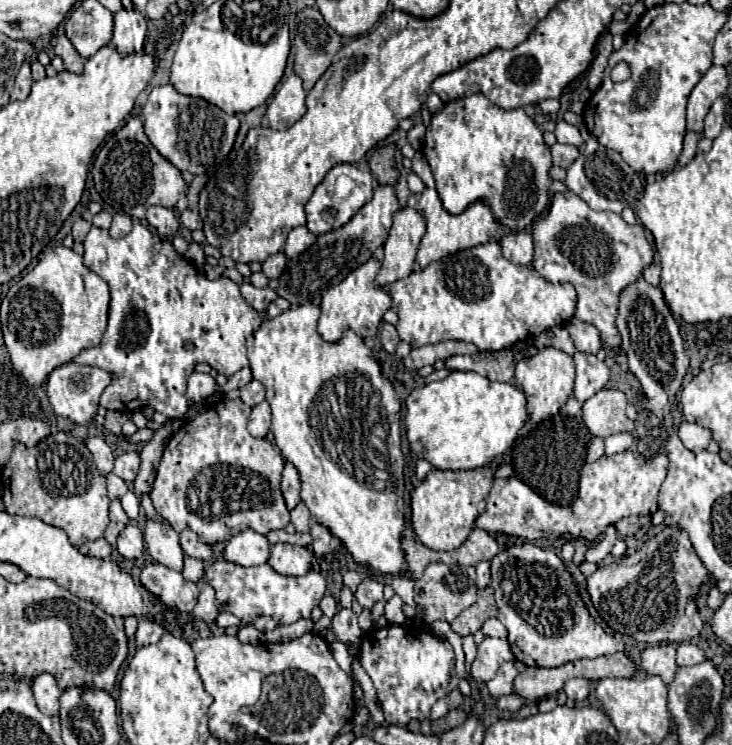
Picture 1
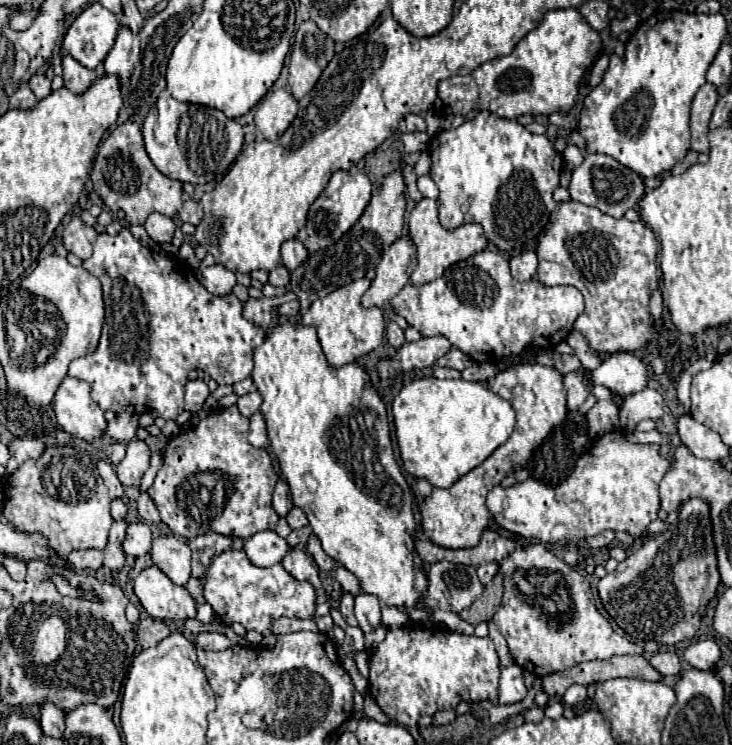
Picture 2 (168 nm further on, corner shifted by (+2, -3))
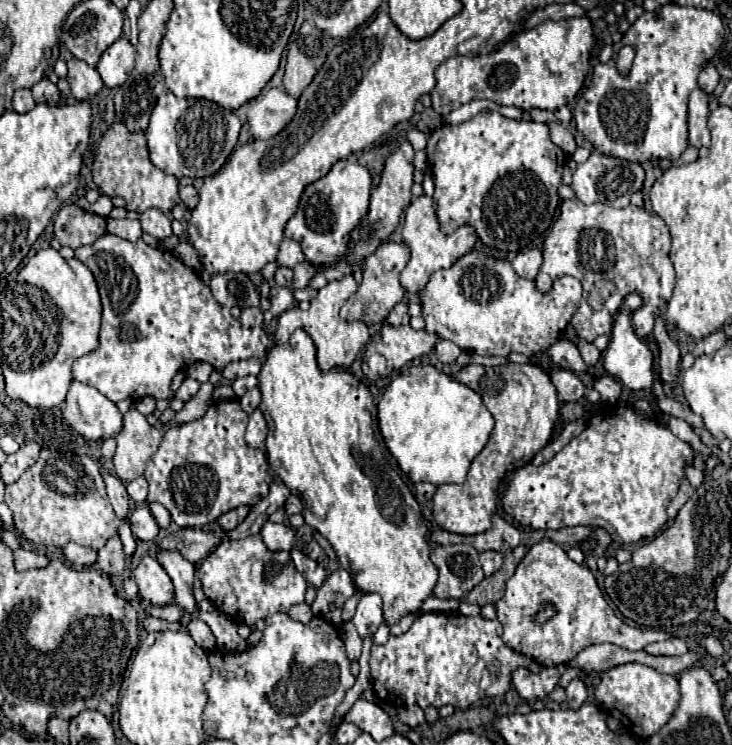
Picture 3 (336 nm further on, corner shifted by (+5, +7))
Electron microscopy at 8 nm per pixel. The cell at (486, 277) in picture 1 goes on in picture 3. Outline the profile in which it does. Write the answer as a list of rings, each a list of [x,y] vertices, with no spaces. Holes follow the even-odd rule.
[[[471,251],[463,255],[453,267],[433,273],[421,295],[423,319],[427,323],[425,329],[429,333],[435,333],[439,339],[453,341],[463,351],[475,351],[479,355],[503,355],[503,357],[507,357],[509,353],[535,355],[547,351],[571,321],[579,301],[581,301],[581,283],[575,277],[559,277],[549,293],[541,293],[537,291],[535,281],[519,277],[509,261],[487,257],[481,251]]]

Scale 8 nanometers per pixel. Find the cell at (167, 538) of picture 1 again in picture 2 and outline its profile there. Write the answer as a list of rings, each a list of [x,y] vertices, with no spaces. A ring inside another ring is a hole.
[[[154,535],[150,557],[176,585],[186,585],[190,579],[190,549],[174,535]]]

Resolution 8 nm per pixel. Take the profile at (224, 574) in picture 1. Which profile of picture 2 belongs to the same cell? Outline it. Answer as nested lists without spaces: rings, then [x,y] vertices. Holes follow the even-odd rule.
[[[228,549],[216,555],[204,575],[204,599],[218,613],[222,623],[238,621],[244,629],[270,635],[270,623],[278,617],[312,619],[316,609],[316,589],[308,581],[298,581],[284,571],[280,563],[272,567],[256,567],[244,551]]]

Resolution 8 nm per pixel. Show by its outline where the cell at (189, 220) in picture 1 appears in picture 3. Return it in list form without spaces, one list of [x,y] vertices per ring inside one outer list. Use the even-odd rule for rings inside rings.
[[[187,185],[187,187],[181,187],[179,189],[179,195],[181,195],[181,201],[193,209],[197,203],[199,203],[199,195],[197,195],[197,189],[193,185]]]

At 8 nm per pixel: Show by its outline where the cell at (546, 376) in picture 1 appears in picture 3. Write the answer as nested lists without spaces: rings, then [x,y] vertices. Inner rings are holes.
[[[509,363],[503,367],[489,367],[489,373],[483,365],[467,365],[453,373],[453,379],[479,393],[495,419],[495,429],[489,443],[471,463],[467,481],[463,485],[437,487],[433,497],[433,517],[439,527],[451,533],[475,535],[491,527],[491,517],[497,511],[499,499],[497,489],[505,473],[525,467],[549,443],[553,427],[559,419],[559,399],[547,371],[535,365]]]

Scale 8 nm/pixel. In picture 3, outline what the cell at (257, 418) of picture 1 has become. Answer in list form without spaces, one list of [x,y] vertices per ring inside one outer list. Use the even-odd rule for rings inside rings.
[[[255,409],[249,417],[245,441],[251,449],[265,449],[265,439],[267,439],[267,421],[259,409]]]

